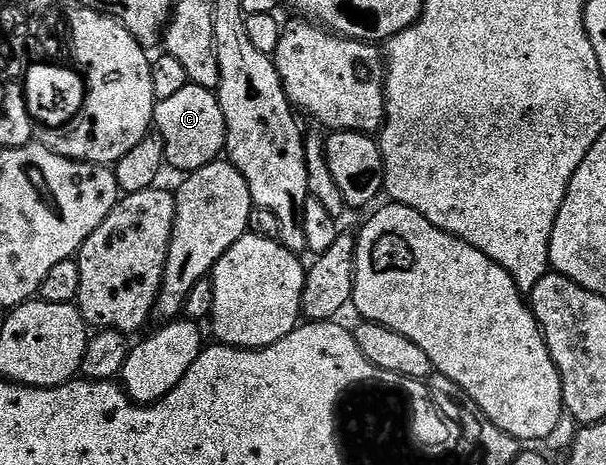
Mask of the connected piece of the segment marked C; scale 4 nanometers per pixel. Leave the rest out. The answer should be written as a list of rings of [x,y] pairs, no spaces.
[[[189,83],[177,95],[159,101],[155,106],[154,128],[161,135],[165,143],[165,155],[167,165],[170,168],[180,169],[180,174],[195,173],[201,167],[205,167],[211,161],[220,160],[221,154],[227,147],[227,124],[225,115],[221,111],[221,103],[218,96],[208,86]]]

